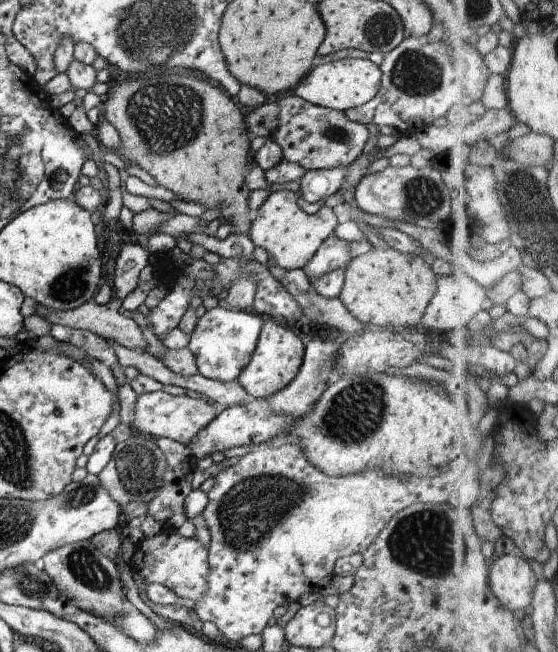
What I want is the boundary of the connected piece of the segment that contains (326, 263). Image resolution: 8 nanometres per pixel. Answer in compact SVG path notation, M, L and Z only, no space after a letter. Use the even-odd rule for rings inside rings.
M334 233L326 238L312 260L303 268L309 282L322 279L324 274L337 268L345 268L353 259L349 244L350 242L337 238Z

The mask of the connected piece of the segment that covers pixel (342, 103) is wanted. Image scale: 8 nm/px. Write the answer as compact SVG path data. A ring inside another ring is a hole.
M346 58L328 63L315 63L292 94L315 105L339 111L362 106L376 96L381 84L381 70L368 58Z

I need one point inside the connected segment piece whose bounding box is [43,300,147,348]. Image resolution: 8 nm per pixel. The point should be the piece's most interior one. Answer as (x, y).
(110, 324)

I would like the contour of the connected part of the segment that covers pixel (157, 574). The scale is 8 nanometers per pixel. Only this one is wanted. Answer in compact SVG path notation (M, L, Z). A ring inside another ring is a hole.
M167 524L160 534L144 537L136 546L131 558L130 568L142 574L146 584L163 584L170 588L180 598L192 600L194 604L202 602L206 588L208 588L208 566L207 551L198 539L184 538L178 534L178 530L170 528Z

